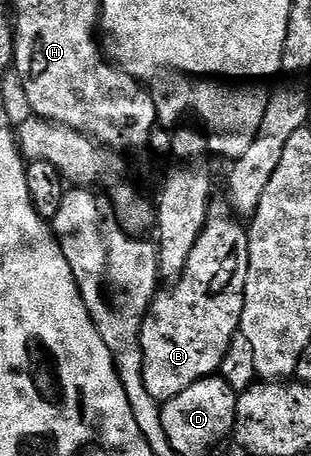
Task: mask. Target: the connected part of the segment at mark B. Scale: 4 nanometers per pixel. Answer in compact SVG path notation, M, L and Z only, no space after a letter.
M214 199L209 205L209 217L199 234L199 240L191 250L191 258L187 258L183 274L158 291L141 320L143 386L147 386L147 394L151 394L151 398L159 402L169 401L182 394L192 383L220 373L223 354L227 354L231 338L239 335L248 265L249 234L246 225L224 199Z

